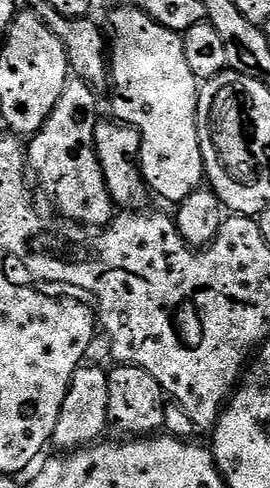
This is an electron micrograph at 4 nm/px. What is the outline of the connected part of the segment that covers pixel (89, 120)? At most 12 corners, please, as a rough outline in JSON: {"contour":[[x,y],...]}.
{"contour":[[68,78],[26,144],[58,214],[88,229],[117,214],[95,131],[96,88]]}

